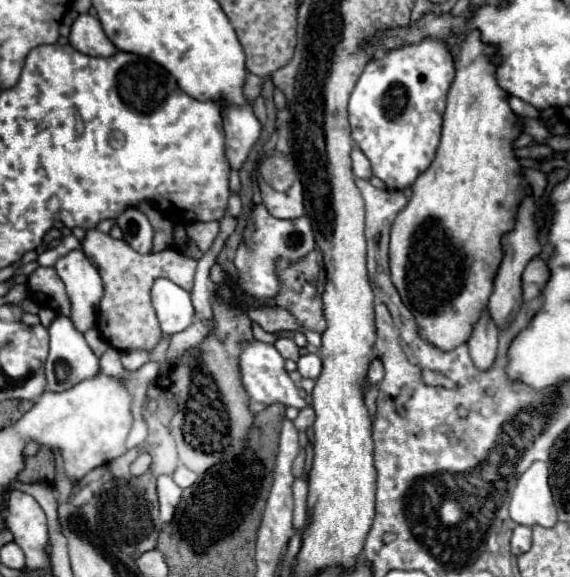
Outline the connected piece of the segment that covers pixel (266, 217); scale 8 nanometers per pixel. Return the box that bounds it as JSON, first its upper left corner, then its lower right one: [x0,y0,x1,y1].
[234,204,314,298]

